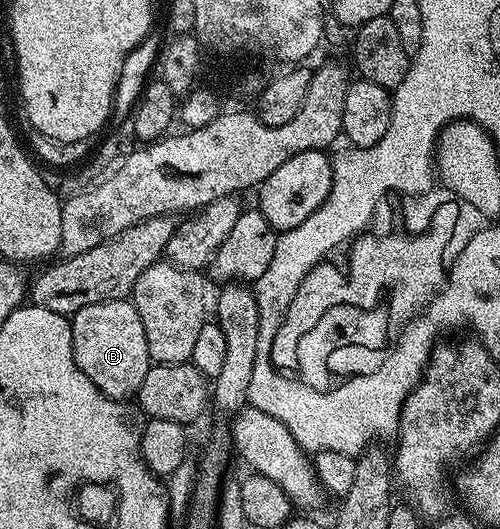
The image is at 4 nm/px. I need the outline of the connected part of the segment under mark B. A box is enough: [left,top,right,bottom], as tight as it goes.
[69,298,153,402]

